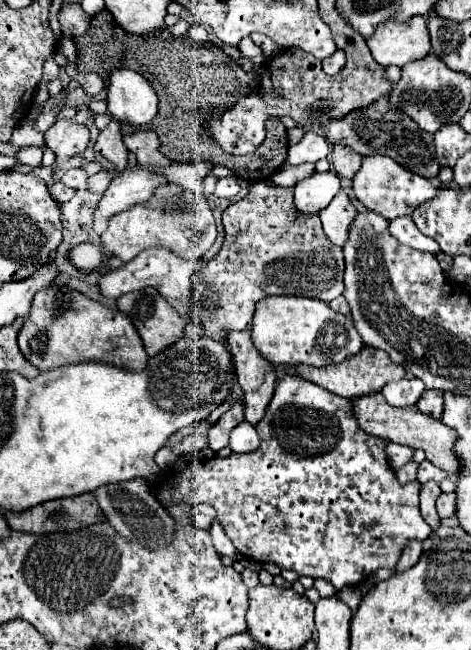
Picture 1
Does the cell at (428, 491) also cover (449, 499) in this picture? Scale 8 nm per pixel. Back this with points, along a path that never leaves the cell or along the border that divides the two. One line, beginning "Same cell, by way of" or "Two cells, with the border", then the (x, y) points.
Two cells, with the border (442, 494), (437, 498), (436, 501), (436, 509), (439, 513), (439, 516), (442, 519)

